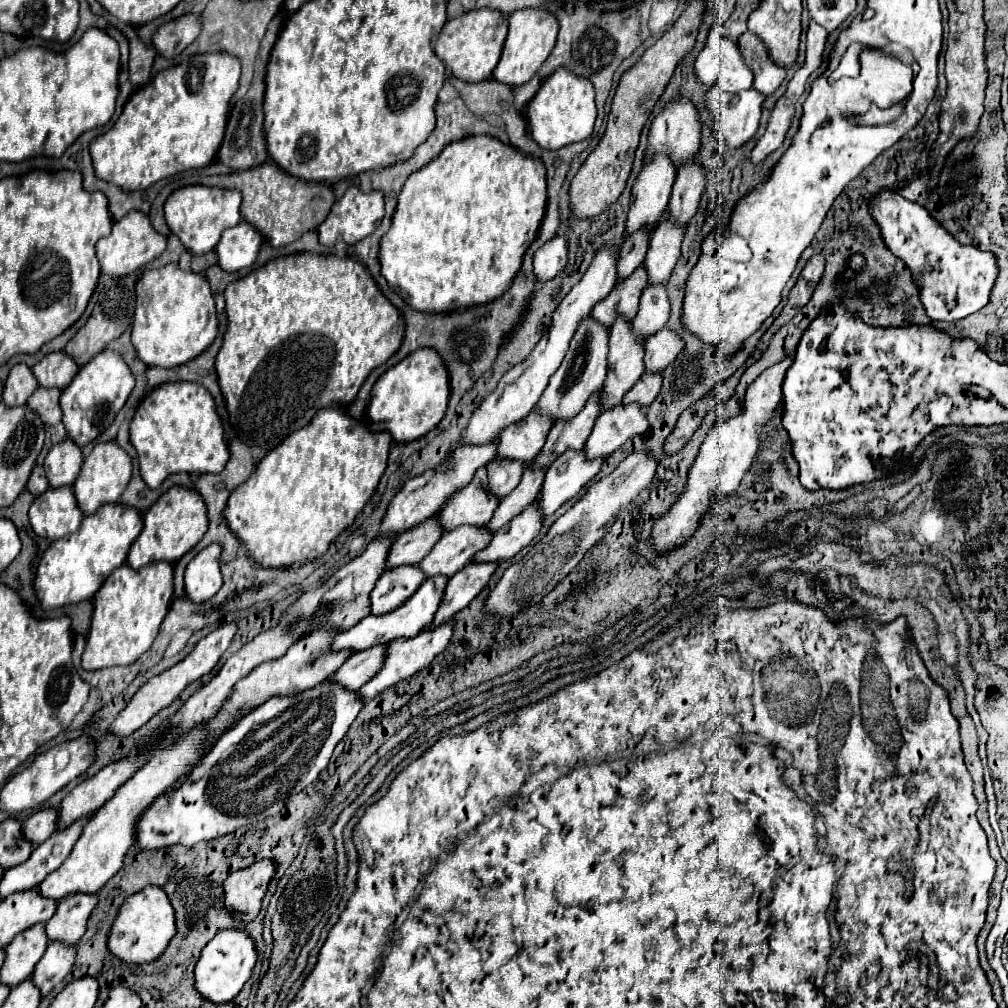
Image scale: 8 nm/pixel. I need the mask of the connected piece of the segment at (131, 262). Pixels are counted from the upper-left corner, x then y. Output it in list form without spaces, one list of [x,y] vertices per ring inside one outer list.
[[[130,211],[120,221],[114,223],[112,233],[108,237],[104,237],[96,243],[96,257],[100,261],[100,269],[104,275],[122,277],[122,275],[134,273],[136,269],[142,269],[150,261],[158,259],[164,249],[166,249],[166,237],[152,229],[150,219],[140,211]]]

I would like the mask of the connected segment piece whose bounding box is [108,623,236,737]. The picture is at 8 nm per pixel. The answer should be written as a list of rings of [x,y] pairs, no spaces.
[[[226,623],[222,627],[218,627],[216,631],[212,631],[210,635],[206,635],[204,639],[198,641],[198,645],[194,647],[194,651],[180,663],[176,663],[174,667],[166,669],[164,673],[148,679],[138,691],[136,695],[128,701],[128,705],[118,713],[118,717],[112,721],[112,725],[108,727],[108,731],[116,737],[126,737],[126,735],[132,735],[136,729],[140,729],[148,719],[152,719],[160,709],[166,709],[192,681],[200,679],[202,675],[210,673],[214,669],[214,665],[218,663],[218,659],[222,657],[222,653],[228,649],[232,637],[236,633],[236,625],[234,623]]]

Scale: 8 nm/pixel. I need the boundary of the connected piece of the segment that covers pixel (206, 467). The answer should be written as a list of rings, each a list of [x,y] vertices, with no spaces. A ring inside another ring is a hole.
[[[188,381],[158,385],[142,399],[130,421],[130,443],[138,453],[140,475],[150,489],[158,489],[174,473],[220,473],[230,457],[214,399],[202,385]]]

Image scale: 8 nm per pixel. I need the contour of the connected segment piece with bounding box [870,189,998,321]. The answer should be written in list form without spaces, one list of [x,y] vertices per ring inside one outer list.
[[[880,189],[870,199],[870,215],[880,227],[884,245],[910,265],[914,281],[920,287],[920,299],[932,321],[958,321],[988,303],[998,277],[996,257],[992,253],[956,241],[944,227],[936,225],[922,205],[904,199],[892,189]]]

